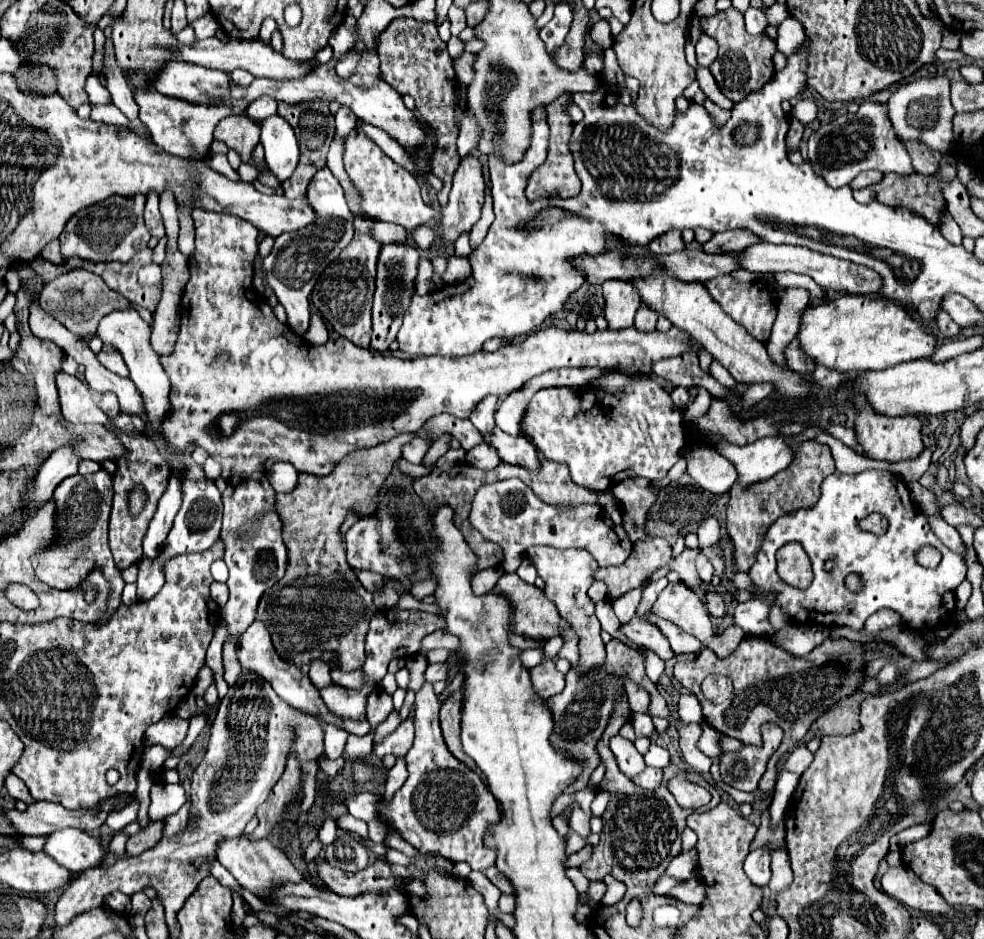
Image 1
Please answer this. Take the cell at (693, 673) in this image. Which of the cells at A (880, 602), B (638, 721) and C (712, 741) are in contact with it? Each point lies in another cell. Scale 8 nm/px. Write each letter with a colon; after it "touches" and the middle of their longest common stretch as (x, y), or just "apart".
A: touches (756, 636)
B: apart
C: touches (713, 728)

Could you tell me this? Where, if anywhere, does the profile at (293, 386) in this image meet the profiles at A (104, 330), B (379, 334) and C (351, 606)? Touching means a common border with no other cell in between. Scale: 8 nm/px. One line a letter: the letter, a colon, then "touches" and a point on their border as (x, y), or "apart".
A: touches (168, 395)
B: touches (376, 351)
C: touches (355, 450)

